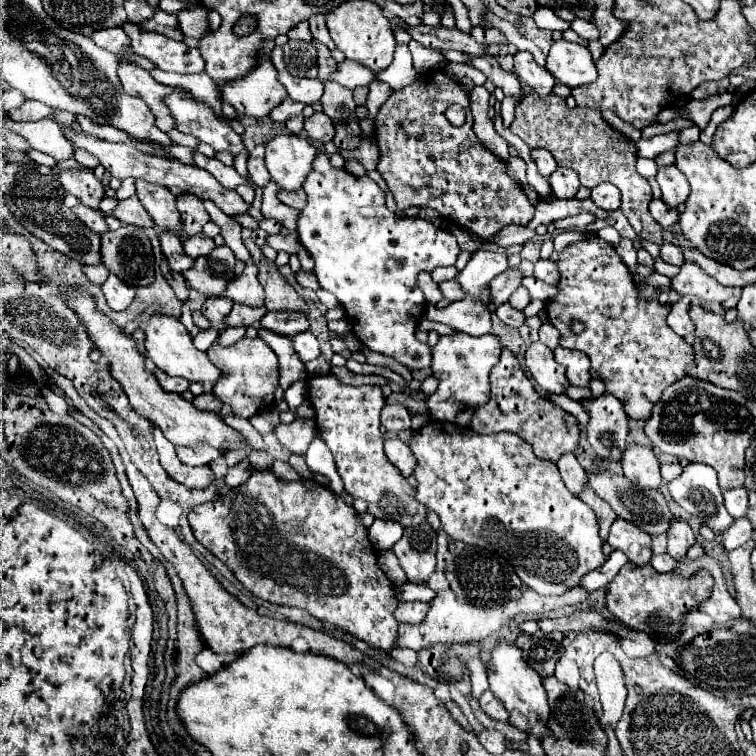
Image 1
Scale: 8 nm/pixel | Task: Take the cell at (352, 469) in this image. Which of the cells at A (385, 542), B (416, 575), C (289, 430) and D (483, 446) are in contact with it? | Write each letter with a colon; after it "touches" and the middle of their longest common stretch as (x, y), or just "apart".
A: touches (390, 520)
B: touches (415, 526)
C: touches (316, 427)
D: touches (418, 500)

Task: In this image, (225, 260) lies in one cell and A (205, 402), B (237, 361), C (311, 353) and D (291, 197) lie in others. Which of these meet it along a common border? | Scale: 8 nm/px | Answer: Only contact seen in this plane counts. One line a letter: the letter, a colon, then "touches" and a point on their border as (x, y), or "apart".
A: apart
B: apart
C: apart
D: apart

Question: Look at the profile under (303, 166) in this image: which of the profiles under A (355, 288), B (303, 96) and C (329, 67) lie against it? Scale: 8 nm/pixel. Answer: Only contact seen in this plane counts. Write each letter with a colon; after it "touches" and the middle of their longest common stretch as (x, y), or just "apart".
A: touches (310, 171)
B: apart
C: apart

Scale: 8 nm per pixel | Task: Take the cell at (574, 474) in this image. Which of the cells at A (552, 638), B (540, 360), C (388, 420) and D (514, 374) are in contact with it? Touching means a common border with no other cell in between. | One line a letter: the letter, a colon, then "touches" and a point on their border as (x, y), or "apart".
A: apart
B: apart
C: apart
D: touches (564, 454)

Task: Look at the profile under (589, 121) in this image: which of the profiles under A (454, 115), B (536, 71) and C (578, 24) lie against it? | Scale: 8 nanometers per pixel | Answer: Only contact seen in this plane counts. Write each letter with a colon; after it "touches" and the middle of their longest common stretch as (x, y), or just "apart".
A: apart
B: touches (542, 97)
C: apart

